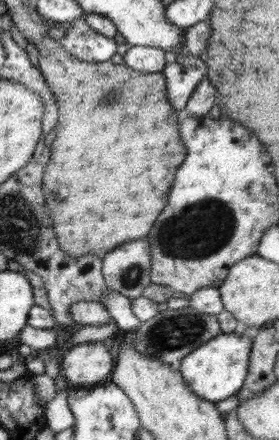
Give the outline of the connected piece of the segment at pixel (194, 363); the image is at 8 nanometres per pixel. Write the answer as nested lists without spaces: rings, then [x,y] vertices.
[[[253,332],[221,333],[203,346],[190,352],[181,361],[178,372],[193,394],[213,403],[227,400],[243,387],[248,374],[250,352],[252,351]]]

